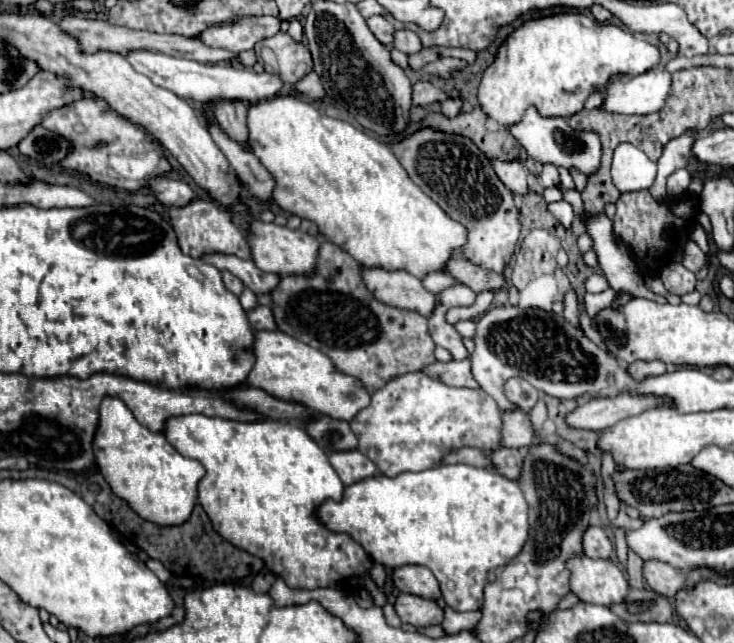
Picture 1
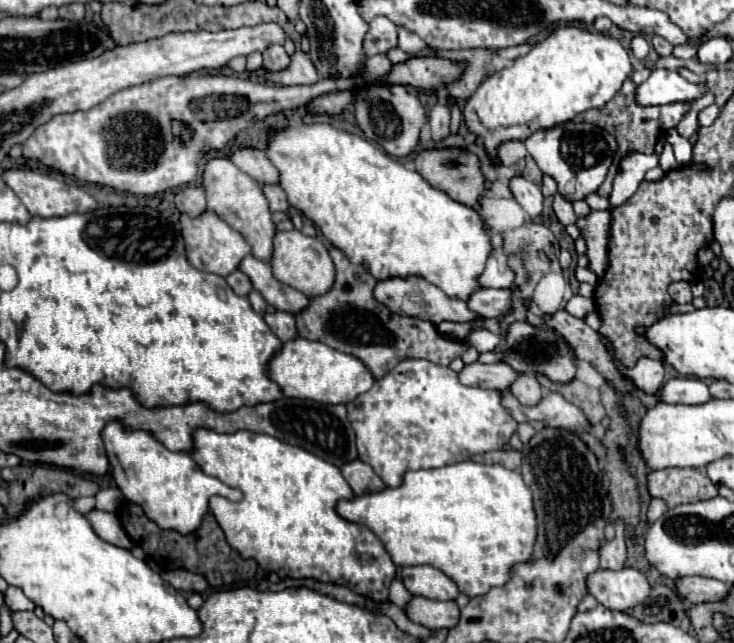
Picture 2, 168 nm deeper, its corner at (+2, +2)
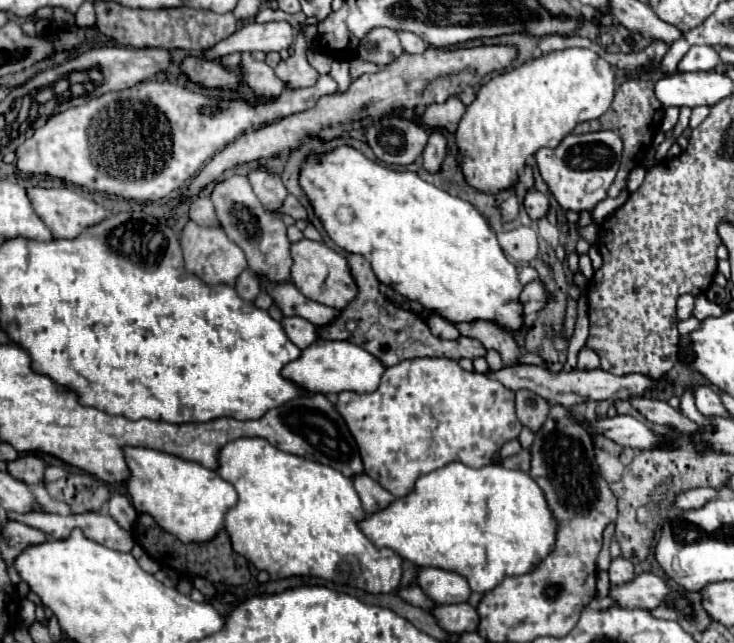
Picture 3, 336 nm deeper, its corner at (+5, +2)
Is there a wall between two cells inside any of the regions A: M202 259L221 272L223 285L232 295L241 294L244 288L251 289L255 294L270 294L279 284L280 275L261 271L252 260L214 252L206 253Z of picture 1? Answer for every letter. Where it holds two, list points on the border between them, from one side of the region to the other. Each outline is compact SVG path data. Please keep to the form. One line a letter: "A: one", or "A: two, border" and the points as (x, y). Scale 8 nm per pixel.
A: two, border (221, 272), (228, 270), (244, 287)

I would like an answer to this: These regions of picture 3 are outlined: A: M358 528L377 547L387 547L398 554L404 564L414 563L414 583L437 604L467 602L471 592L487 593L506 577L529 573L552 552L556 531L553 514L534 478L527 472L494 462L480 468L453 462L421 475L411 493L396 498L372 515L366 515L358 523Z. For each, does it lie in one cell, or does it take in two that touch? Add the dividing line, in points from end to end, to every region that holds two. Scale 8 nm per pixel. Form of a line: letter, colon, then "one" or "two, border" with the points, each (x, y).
A: two, border (416, 568), (435, 566), (457, 572), (467, 580), (471, 591)

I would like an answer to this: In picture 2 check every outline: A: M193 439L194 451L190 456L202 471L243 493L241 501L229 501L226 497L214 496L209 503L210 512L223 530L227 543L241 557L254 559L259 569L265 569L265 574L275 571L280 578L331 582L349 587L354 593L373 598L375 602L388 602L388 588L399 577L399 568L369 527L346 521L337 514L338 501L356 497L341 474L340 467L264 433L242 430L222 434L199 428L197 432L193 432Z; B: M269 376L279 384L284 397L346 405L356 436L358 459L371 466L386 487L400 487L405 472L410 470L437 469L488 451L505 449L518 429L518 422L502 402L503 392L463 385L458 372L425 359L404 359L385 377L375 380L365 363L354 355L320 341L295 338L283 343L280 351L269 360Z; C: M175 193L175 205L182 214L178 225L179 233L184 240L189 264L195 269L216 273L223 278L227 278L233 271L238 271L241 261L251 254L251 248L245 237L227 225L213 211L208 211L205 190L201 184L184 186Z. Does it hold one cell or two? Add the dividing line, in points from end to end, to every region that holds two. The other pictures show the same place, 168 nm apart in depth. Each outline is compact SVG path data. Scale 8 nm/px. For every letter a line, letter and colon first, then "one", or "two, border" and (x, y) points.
A: one
B: two, border (375, 380), (367, 390), (361, 392), (345, 404)
C: two, border (207, 211), (205, 210), (195, 217), (186, 213), (182, 214)

